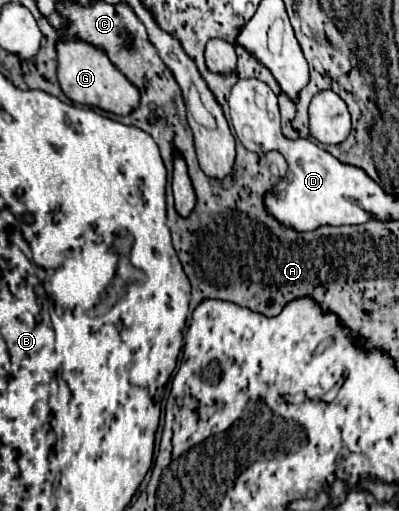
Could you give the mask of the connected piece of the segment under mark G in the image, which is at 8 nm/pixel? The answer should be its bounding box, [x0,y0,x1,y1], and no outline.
[57,40,139,116]

